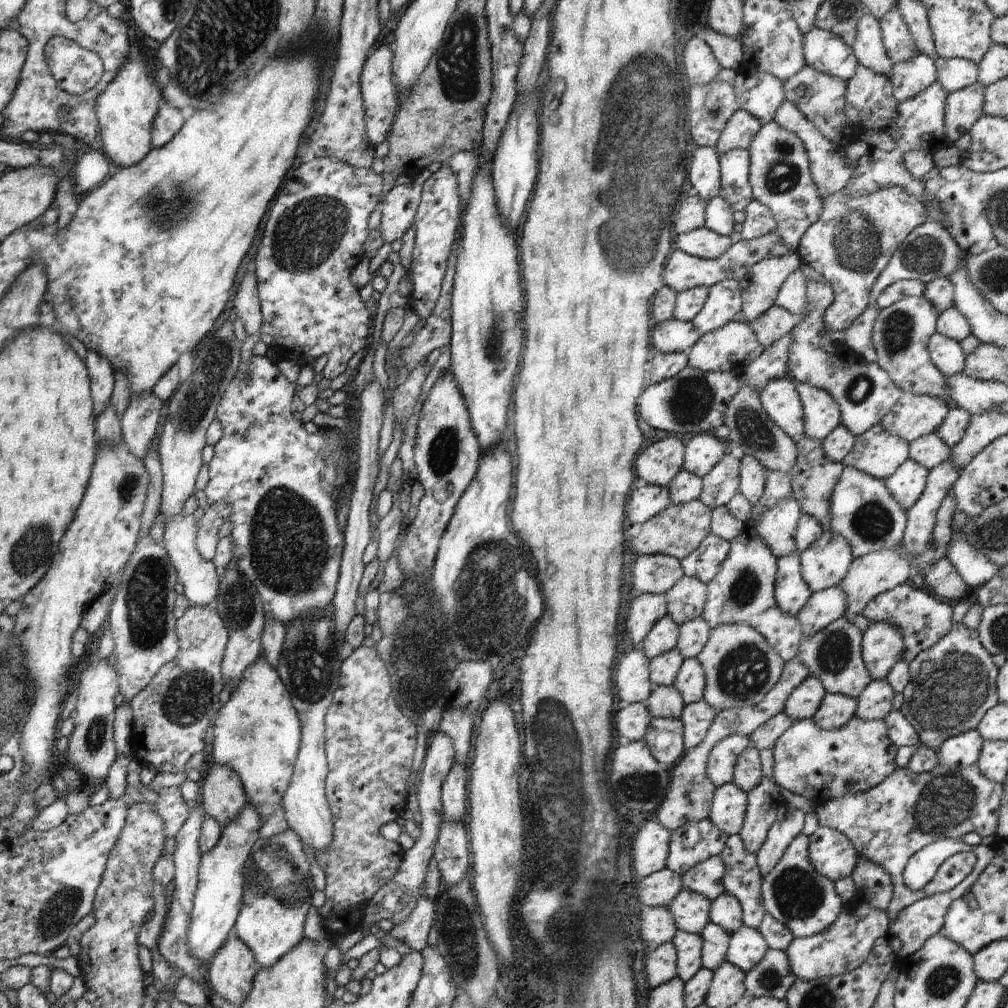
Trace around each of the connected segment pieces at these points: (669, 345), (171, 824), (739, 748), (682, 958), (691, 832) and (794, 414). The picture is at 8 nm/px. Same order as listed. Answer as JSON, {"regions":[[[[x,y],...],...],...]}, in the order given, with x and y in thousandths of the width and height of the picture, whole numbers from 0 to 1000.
{"regions":[[[[669,315],[653,321],[647,327],[647,339],[659,351],[683,349],[694,337],[694,333],[696,331],[688,325],[687,319]]],[[[175,780],[159,782],[156,787],[157,792],[153,799],[163,817],[163,829],[173,831],[183,819],[188,804],[179,782]]],[[[736,728],[721,730],[706,742],[700,757],[700,768],[709,781],[727,776],[730,752],[740,742],[748,742],[748,738],[744,730],[736,730]]],[[[672,923],[667,933],[672,944],[672,964],[679,974],[687,972],[688,966],[696,960],[695,940],[696,931],[690,926]]],[[[703,812],[678,817],[666,825],[661,859],[678,868],[693,855],[712,849],[718,843],[722,830]]],[[[781,373],[760,381],[754,390],[755,400],[766,419],[784,435],[798,431],[797,403],[789,385],[790,378]]]]}

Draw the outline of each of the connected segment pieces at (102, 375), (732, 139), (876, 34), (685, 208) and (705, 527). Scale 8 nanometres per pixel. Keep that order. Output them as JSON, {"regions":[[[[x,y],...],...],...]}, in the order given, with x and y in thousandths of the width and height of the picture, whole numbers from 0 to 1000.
{"regions":[[[[93,347],[85,348],[83,359],[88,369],[93,413],[97,415],[105,407],[107,399],[110,399],[113,385],[113,368],[111,362],[103,353],[99,353]]],[[[732,108],[722,119],[720,127],[716,129],[712,143],[708,145],[710,151],[720,153],[724,149],[741,149],[756,124],[756,121],[752,117],[748,117],[744,111]]],[[[861,11],[851,20],[849,40],[844,47],[853,65],[883,77],[886,62],[879,52],[872,20]]],[[[684,171],[676,186],[677,199],[670,210],[669,228],[670,232],[683,232],[688,228],[699,225],[700,200],[691,192],[688,191],[687,185],[683,178]]],[[[693,494],[672,501],[666,499],[661,506],[637,520],[635,530],[627,536],[627,544],[633,550],[665,551],[674,557],[688,548],[698,533],[705,528],[705,506]]]]}

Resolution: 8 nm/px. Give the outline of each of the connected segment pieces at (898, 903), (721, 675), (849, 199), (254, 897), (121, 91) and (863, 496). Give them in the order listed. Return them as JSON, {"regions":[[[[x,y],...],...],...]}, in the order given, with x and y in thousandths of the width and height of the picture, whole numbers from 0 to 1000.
{"regions":[[[[969,758],[960,760],[960,762],[952,762],[952,764],[928,760],[925,764],[916,767],[907,767],[900,760],[885,766],[877,776],[864,782],[861,786],[839,788],[835,792],[821,794],[821,796],[812,799],[809,801],[809,807],[814,820],[831,822],[843,833],[853,849],[871,857],[873,861],[877,861],[883,867],[887,887],[879,907],[882,915],[885,915],[885,913],[889,913],[891,905],[895,905],[897,901],[901,901],[913,892],[933,886],[933,883],[913,883],[897,877],[896,865],[903,850],[911,843],[915,843],[917,839],[921,839],[929,833],[935,833],[935,831],[950,833],[950,831],[955,832],[960,826],[968,826],[973,831],[988,828],[990,804],[994,798],[995,784],[995,777],[982,776],[978,770],[972,768]]],[[[740,618],[705,623],[703,635],[690,653],[699,667],[697,693],[710,706],[756,696],[774,675],[778,661],[776,653],[762,635]]],[[[891,185],[873,187],[861,194],[839,194],[835,188],[817,198],[812,220],[798,230],[790,251],[796,261],[819,276],[827,289],[827,298],[815,313],[825,331],[845,323],[861,306],[869,277],[899,234],[920,216],[920,208],[911,196]]],[[[289,821],[269,830],[258,830],[244,851],[241,862],[242,889],[231,927],[254,948],[259,960],[270,960],[303,931],[302,917],[310,898],[308,856],[296,827]]],[[[129,44],[123,65],[95,97],[95,115],[103,143],[101,148],[108,161],[127,166],[145,157],[145,153],[151,149],[151,121],[161,101],[160,88],[148,71],[144,56],[136,44]]],[[[837,463],[823,496],[823,520],[825,527],[841,536],[847,554],[889,544],[895,538],[900,516],[899,506],[891,502],[876,476],[849,464]]]]}

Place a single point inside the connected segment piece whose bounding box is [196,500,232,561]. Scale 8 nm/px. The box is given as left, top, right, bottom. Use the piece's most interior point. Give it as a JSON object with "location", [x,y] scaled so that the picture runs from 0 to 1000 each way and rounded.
{"location":[216,509]}

